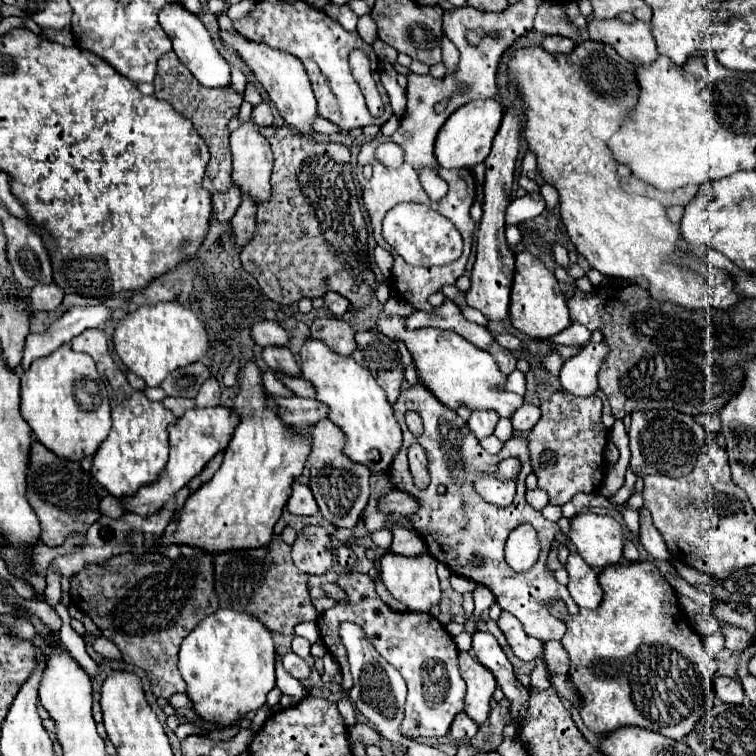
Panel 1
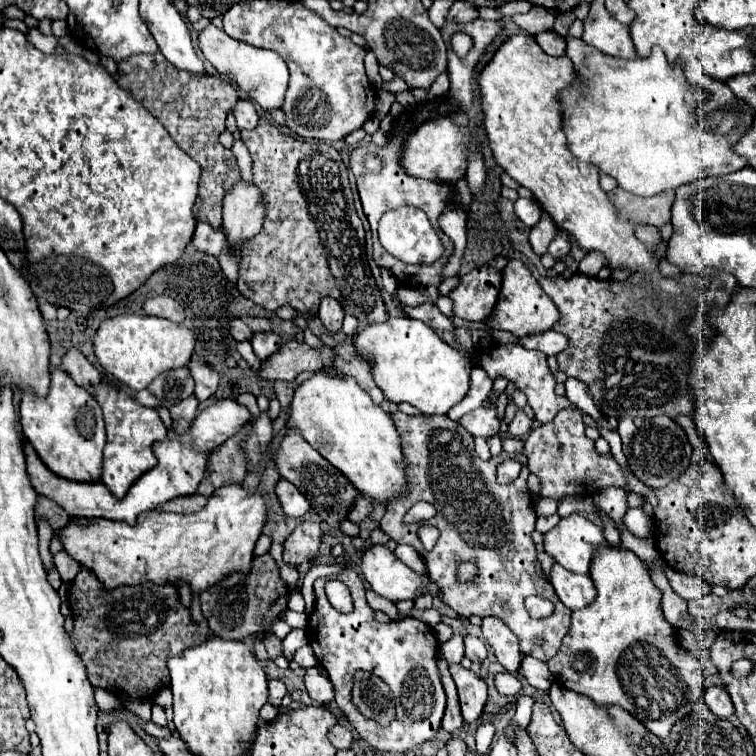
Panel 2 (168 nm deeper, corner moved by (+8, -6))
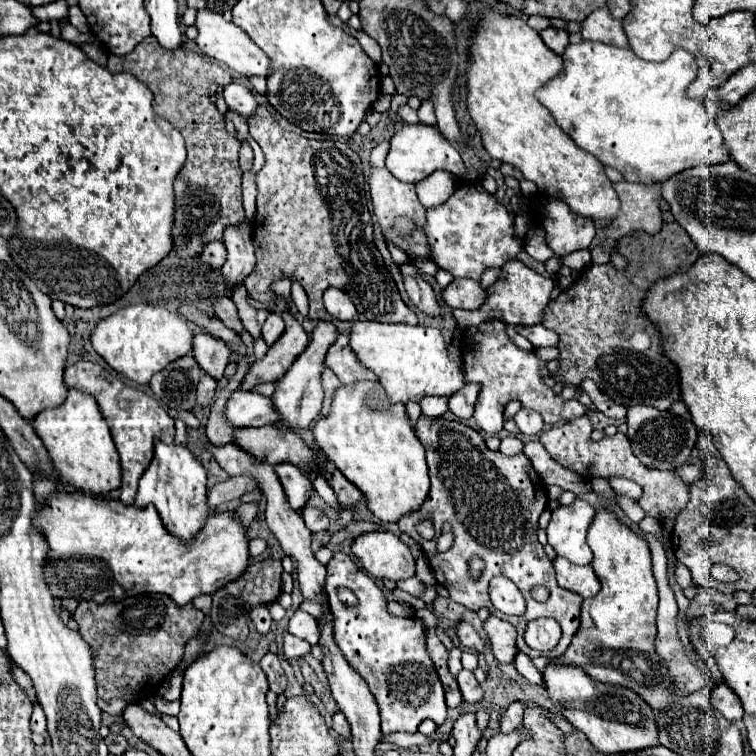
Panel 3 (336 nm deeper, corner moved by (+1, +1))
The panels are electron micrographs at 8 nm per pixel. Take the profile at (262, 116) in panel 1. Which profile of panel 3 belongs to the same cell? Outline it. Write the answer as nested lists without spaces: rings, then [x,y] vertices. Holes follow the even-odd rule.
[[[241,83],[225,85],[223,87],[223,99],[225,99],[229,109],[235,109],[243,117],[249,117],[249,115],[255,113],[257,101],[255,101],[253,93],[245,85],[241,85]]]

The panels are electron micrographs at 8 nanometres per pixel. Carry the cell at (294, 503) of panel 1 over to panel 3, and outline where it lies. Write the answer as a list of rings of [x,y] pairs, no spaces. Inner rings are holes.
[[[279,463],[273,469],[275,469],[275,473],[277,473],[277,477],[279,477],[281,485],[283,485],[283,491],[287,495],[287,499],[289,499],[289,505],[295,511],[303,509],[309,495],[311,495],[311,491],[313,491],[309,479],[305,479],[301,475],[301,471],[291,463]]]

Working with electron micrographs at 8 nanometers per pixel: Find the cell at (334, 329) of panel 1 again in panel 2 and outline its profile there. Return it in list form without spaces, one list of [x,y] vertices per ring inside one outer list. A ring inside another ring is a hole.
[[[290,340],[272,358],[262,362],[260,376],[268,380],[294,380],[300,372],[316,372],[332,368],[334,348],[322,344],[320,348],[310,348],[306,342]]]

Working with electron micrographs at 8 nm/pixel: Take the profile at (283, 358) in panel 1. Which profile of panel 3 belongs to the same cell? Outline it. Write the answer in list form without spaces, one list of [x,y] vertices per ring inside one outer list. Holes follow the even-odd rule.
[[[271,313],[271,315],[267,317],[267,321],[263,323],[263,339],[265,339],[265,343],[267,343],[267,345],[273,345],[273,343],[281,337],[283,329],[285,329],[285,323],[283,323],[281,315]]]

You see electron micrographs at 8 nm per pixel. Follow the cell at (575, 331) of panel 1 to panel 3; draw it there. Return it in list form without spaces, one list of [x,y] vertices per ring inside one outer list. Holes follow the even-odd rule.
[[[519,325],[519,327],[515,327],[515,331],[523,337],[527,337],[533,343],[533,347],[537,347],[537,349],[539,347],[553,347],[559,341],[557,333],[545,329],[543,325],[529,325],[529,327]]]

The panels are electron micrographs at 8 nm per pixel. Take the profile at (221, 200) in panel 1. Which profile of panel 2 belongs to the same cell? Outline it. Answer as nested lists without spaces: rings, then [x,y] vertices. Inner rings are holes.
[[[198,222],[192,244],[200,252],[218,256],[222,252],[222,248],[226,246],[226,232],[224,232],[224,228],[214,228],[208,222]]]

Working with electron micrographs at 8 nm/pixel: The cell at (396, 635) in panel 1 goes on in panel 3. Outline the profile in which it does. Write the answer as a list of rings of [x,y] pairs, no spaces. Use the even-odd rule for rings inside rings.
[[[335,551],[327,563],[327,595],[335,615],[335,639],[349,665],[367,681],[375,693],[381,711],[383,733],[417,733],[423,719],[433,719],[437,725],[445,721],[447,705],[441,681],[433,661],[425,651],[425,627],[417,617],[403,619],[387,611],[387,597],[375,581],[359,569],[349,555]],[[347,587],[355,593],[357,605],[347,607],[339,601],[337,589]]]

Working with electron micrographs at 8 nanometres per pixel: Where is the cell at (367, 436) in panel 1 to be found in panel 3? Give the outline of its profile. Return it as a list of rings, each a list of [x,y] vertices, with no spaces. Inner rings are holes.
[[[373,381],[339,387],[333,397],[331,415],[317,421],[313,435],[329,461],[365,495],[367,509],[383,523],[397,523],[397,519],[419,511],[427,499],[425,449],[409,425],[405,407],[397,403],[387,405],[387,411],[373,411],[367,407],[367,397],[387,401],[381,387]]]

